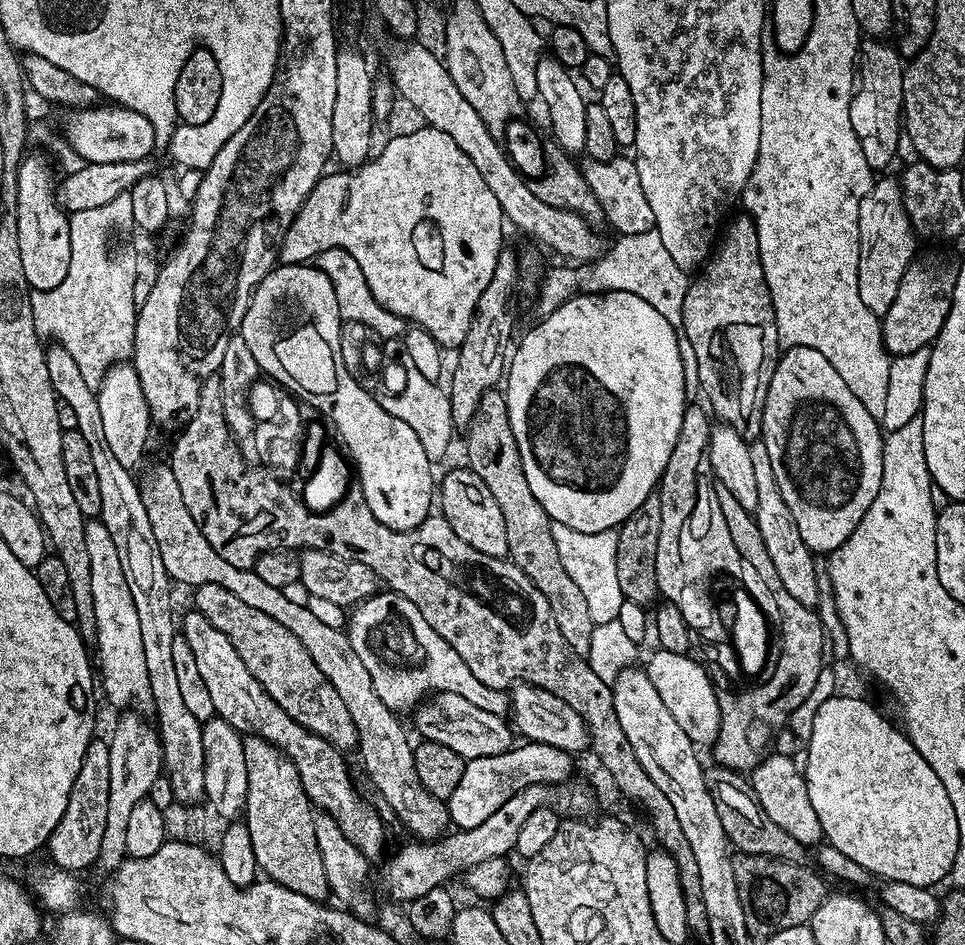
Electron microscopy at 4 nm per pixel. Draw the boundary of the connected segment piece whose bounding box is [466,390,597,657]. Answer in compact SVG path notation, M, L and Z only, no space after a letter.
M493 390L482 398L478 410L474 414L472 423L467 429L468 435L468 460L467 467L472 469L482 482L494 494L494 502L498 502L498 510L502 510L502 519L506 521L506 542L508 543L508 556L513 564L542 590L546 602L550 602L550 614L554 614L554 622L558 622L558 630L562 630L562 638L566 638L566 646L574 654L587 657L590 653L590 634L594 634L597 624L590 618L590 609L586 607L586 598L582 589L575 584L574 578L566 574L566 566L562 566L562 558L558 558L558 546L554 546L552 533L553 520L542 510L542 502L534 498L530 485L526 483L526 474L522 470L522 458L518 454L518 442L514 442L514 430L510 430L508 417L508 398L503 391Z

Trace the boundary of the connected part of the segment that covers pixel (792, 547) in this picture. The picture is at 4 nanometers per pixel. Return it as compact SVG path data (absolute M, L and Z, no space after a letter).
M756 438L748 445L750 462L754 466L756 484L755 518L758 530L762 534L762 542L766 542L766 554L770 554L770 562L774 562L774 570L778 570L778 578L782 578L782 586L790 590L790 595L798 598L798 602L812 606L820 596L820 584L816 581L816 564L814 554L802 542L802 534L798 534L798 525L794 522L794 514L782 499L782 490L778 490L778 482L774 479L774 469L770 466L770 454L766 454L763 440Z

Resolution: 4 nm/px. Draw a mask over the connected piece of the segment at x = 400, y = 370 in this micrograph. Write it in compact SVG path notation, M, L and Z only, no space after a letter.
M396 346L392 357L384 364L384 385L381 386L380 392L378 391L380 405L390 414L394 414L394 418L402 418L402 422L406 422L406 426L410 426L410 430L418 434L418 442L422 442L422 450L426 450L426 458L433 462L439 462L447 454L448 447L452 444L452 432L454 433L448 393L443 387L440 389L440 386L439 383L422 378L422 373L415 368L410 354L406 354L403 347Z

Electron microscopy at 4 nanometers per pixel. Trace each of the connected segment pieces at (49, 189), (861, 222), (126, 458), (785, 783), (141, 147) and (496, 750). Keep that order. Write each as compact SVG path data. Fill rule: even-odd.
M25 155L18 170L18 206L16 221L18 222L18 251L22 253L22 274L26 274L29 289L45 292L54 290L66 278L66 270L70 270L70 222L69 213L58 203L58 180L52 177L52 168L40 156Z
M877 179L873 183L866 198L862 198L862 206L858 210L858 234L858 294L862 294L862 302L866 302L866 306L874 315L883 318L898 294L902 274L906 274L918 252L918 237L913 232L912 223L906 214L904 190L899 179Z
M131 362L114 364L108 369L98 389L98 411L102 413L102 430L106 433L106 442L114 458L118 458L122 466L135 469L135 464L143 458L144 447L148 444L150 413L142 394L142 382Z
M765 755L760 765L752 769L750 781L757 802L775 825L807 846L819 845L824 840L822 822L818 822L818 814L814 814L814 805L810 802L808 783L804 780L801 765L797 764L793 757Z
M98 104L93 107L81 107L71 113L73 115L66 124L69 147L89 164L147 159L158 142L154 138L155 125L137 111L120 105L106 106Z
M435 693L427 702L421 703L414 713L416 713L416 728L424 740L450 746L450 750L454 750L454 754L458 754L466 762L485 758L486 755L502 754L514 744L512 739L514 728L505 717L490 714L489 711L474 706L458 694Z

